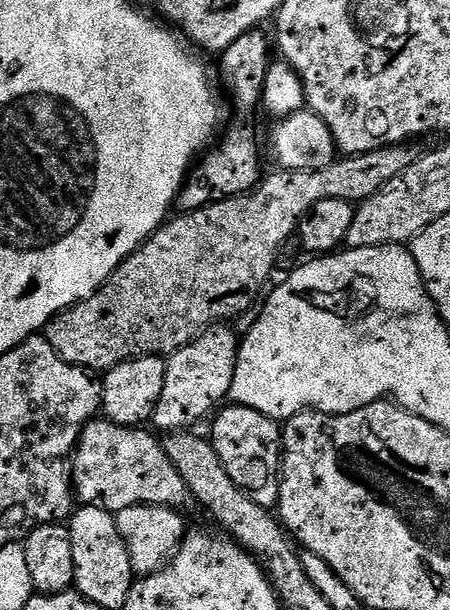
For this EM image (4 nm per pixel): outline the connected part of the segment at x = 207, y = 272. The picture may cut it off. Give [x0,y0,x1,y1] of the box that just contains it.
[42,144,422,372]

